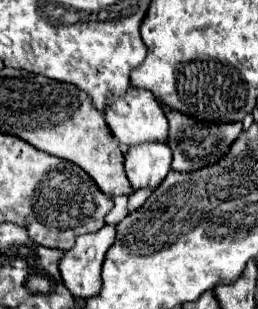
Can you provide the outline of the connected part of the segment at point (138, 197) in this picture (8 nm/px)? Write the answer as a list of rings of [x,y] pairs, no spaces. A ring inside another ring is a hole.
[[[134,190],[132,194],[130,194],[130,200],[128,200],[128,212],[134,212],[134,210],[138,210],[144,202],[146,202],[146,198],[150,196],[150,192],[140,192],[140,190]]]

